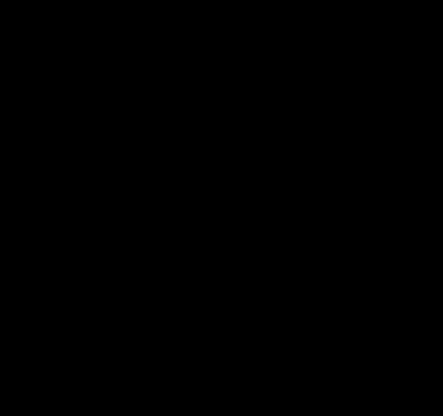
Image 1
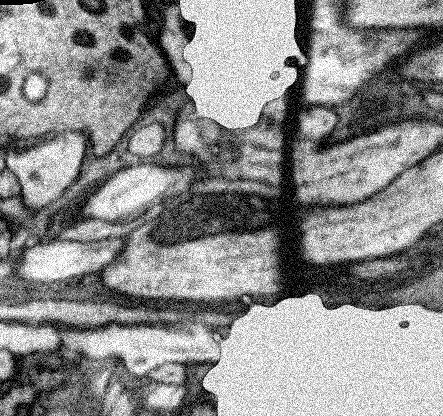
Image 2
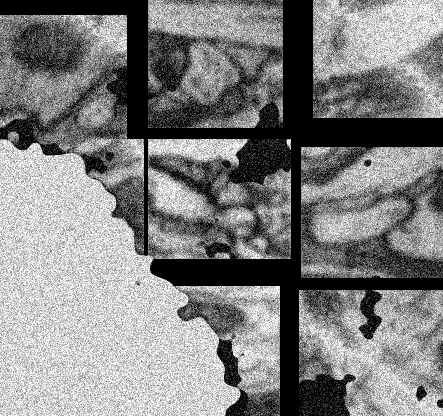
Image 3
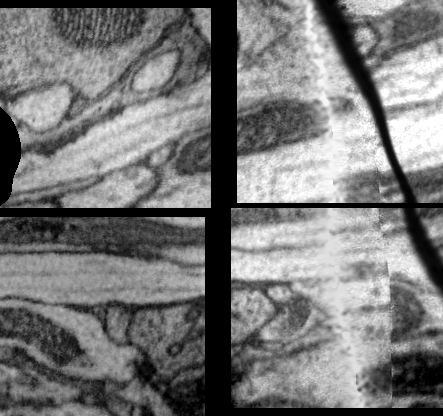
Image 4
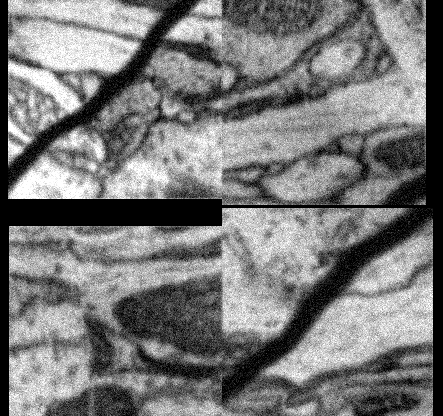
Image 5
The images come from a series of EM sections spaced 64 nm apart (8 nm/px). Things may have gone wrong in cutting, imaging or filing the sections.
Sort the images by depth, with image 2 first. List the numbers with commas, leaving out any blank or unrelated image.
2, 3, 4, 5

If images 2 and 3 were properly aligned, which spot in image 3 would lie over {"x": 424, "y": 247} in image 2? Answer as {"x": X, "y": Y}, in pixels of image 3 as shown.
{"x": 437, "y": 52}

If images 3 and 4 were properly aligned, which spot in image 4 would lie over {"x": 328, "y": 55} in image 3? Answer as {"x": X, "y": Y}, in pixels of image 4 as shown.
{"x": 374, "y": 150}

